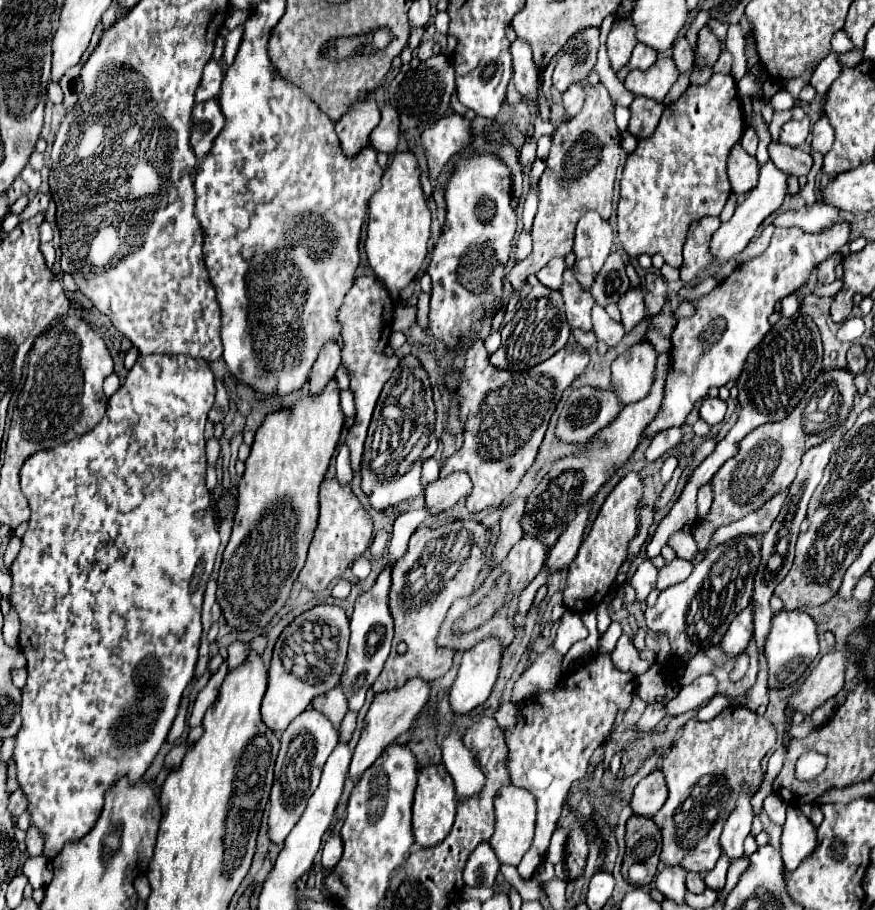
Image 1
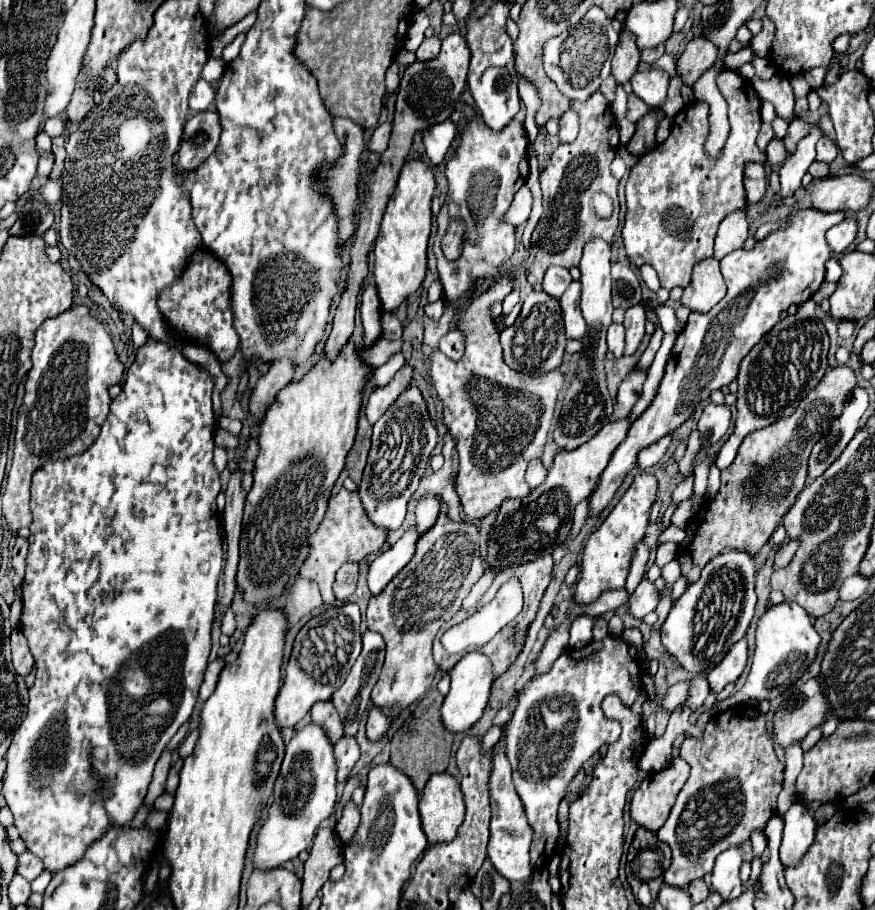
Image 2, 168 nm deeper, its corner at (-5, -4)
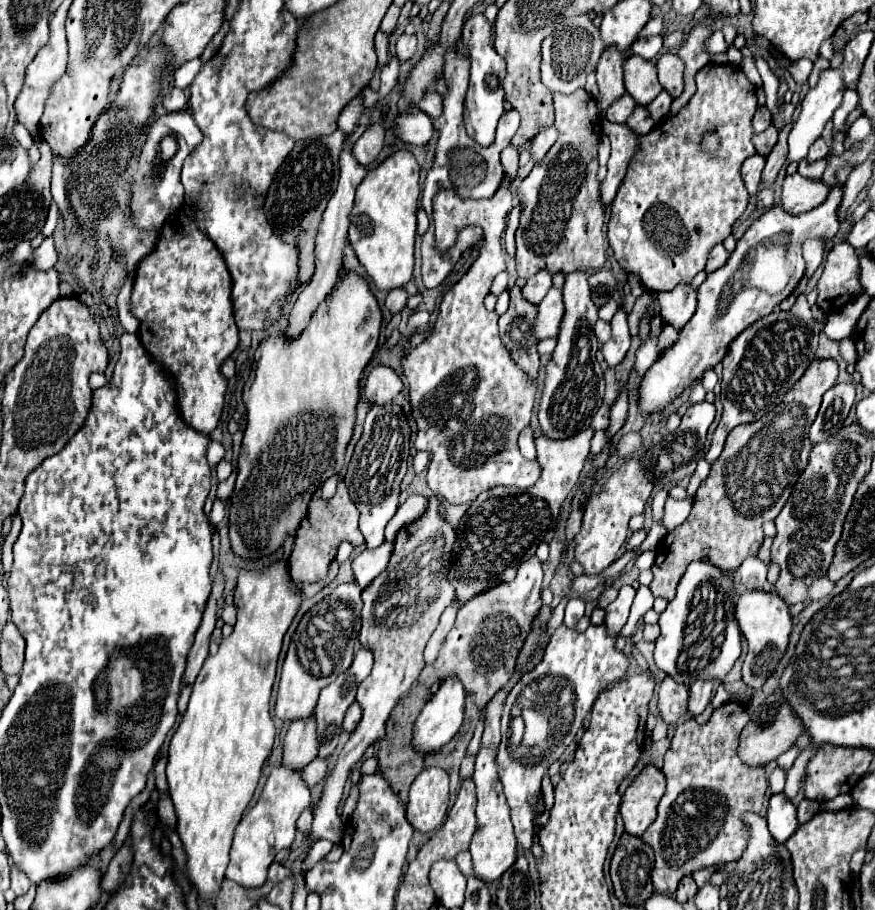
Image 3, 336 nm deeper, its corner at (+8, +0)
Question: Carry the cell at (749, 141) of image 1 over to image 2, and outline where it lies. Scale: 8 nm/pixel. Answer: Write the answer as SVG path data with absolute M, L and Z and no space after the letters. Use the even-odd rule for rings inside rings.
M762 123L762 127L760 127L760 133L758 133L758 147L760 147L760 151L764 153L766 151L766 145L770 143L770 139L774 137L774 133L772 133L772 127L768 125L768 123Z

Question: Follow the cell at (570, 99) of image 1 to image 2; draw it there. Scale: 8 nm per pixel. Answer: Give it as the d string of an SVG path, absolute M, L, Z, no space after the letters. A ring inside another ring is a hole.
M568 109L562 117L560 117L560 141L562 143L570 143L576 139L578 135L578 125L580 125L580 119L578 119L578 113L574 113L574 109Z

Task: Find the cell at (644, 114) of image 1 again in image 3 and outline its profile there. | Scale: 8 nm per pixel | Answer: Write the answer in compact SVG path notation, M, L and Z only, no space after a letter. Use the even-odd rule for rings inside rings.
M603 121L603 133L611 139L611 157L607 163L607 175L601 181L601 205L603 209L609 207L617 195L617 189L627 173L629 159L633 157L633 151L637 151L637 135L629 131L627 125L615 125L609 121Z

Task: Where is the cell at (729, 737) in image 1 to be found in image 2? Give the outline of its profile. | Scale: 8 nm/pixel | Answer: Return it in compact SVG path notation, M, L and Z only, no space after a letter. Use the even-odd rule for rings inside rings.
M748 703L730 707L718 715L714 715L702 739L686 737L680 747L680 757L690 765L690 777L678 799L670 811L670 817L656 833L658 839L670 845L672 849L672 865L664 871L664 881L674 887L686 887L694 879L702 879L706 873L712 871L718 853L734 843L744 843L750 839L754 829L764 829L768 819L776 813L776 799L782 791L782 771L784 765L774 755L772 735L766 729L766 717L760 713L758 707Z

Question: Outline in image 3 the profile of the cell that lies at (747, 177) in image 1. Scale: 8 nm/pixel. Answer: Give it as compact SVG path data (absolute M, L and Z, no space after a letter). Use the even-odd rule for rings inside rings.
M751 155L745 163L743 163L743 181L745 181L745 187L749 191L749 195L755 195L759 191L759 181L761 181L761 171L765 167L765 157L763 155Z

